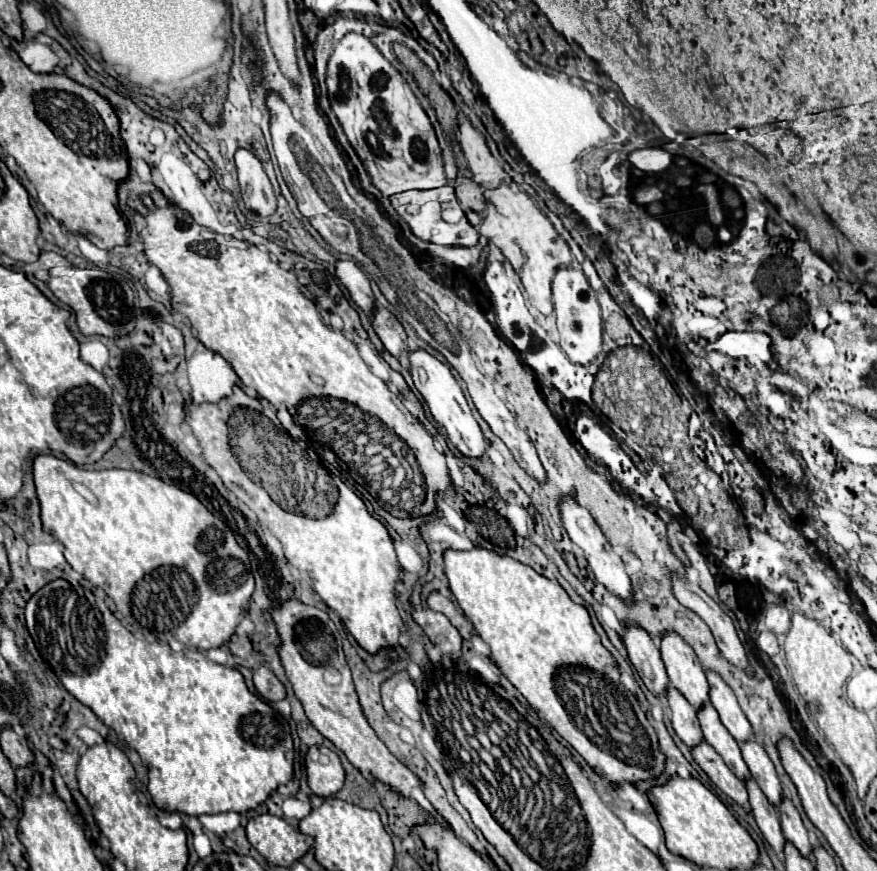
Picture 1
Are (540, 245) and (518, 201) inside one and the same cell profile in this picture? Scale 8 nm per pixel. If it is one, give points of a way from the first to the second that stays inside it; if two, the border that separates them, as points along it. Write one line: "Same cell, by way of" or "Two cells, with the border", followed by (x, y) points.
Same cell, by way of (533, 222)

